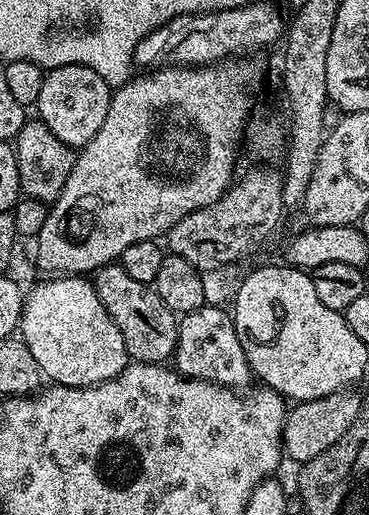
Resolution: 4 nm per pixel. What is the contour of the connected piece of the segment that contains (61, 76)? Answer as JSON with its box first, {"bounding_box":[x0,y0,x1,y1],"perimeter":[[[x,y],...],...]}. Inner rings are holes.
{"bounding_box":[34,64,113,150],"perimeter":[[[71,64],[50,68],[45,71],[42,91],[38,93],[34,112],[43,124],[50,126],[57,138],[62,138],[62,142],[79,150],[87,146],[94,134],[98,134],[98,129],[106,118],[106,110],[110,110],[113,91],[102,78],[102,74],[94,74],[90,66]]]}

